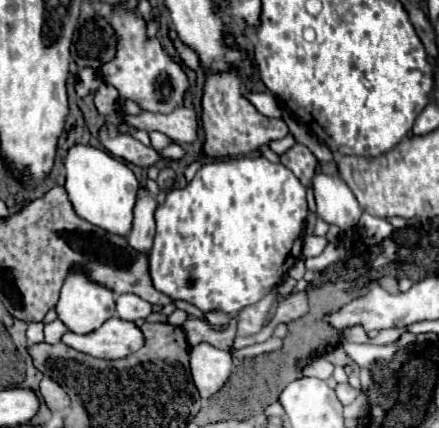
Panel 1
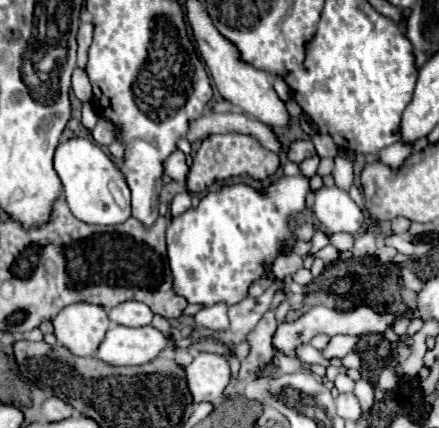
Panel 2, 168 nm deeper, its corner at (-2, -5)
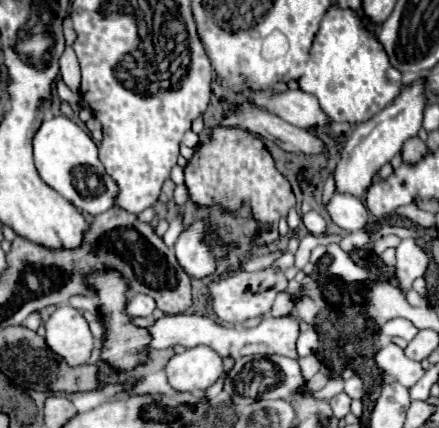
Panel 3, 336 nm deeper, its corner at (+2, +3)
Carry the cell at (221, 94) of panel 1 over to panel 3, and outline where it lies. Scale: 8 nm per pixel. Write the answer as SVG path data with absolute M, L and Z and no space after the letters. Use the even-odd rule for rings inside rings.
M214 128L212 140L196 148L186 166L186 188L190 192L190 200L200 208L222 208L222 212L236 212L242 204L248 204L252 218L272 228L276 228L278 220L296 204L290 182L276 170L264 144L238 128Z

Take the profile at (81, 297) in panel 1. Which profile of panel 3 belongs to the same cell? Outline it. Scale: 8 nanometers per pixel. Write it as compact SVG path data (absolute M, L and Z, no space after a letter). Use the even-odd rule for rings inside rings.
M64 304L58 306L46 320L46 344L58 356L68 360L68 364L80 366L88 362L94 348L94 338L84 316L76 308Z

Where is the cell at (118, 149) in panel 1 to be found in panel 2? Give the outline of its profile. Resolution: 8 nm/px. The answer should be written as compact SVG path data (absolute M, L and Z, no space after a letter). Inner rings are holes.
M180 150L172 152L172 156L168 156L168 160L164 160L164 172L166 172L172 180L176 180L176 182L180 182L180 184L186 182L188 166L186 166L184 154L182 154Z

